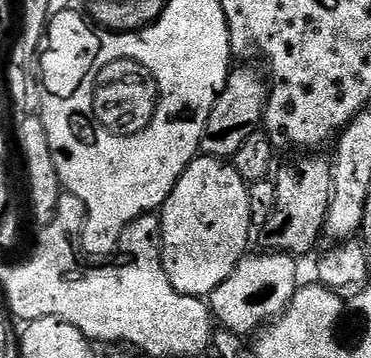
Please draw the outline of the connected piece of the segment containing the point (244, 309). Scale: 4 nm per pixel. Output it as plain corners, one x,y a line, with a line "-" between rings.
257,252
243,257
242,262
232,271
232,275
228,275
228,279
224,279
224,283
220,283
220,287
216,287
216,291
212,291
208,298
213,320
231,335
257,334
263,326
286,310
292,295
300,287
299,262
291,254

